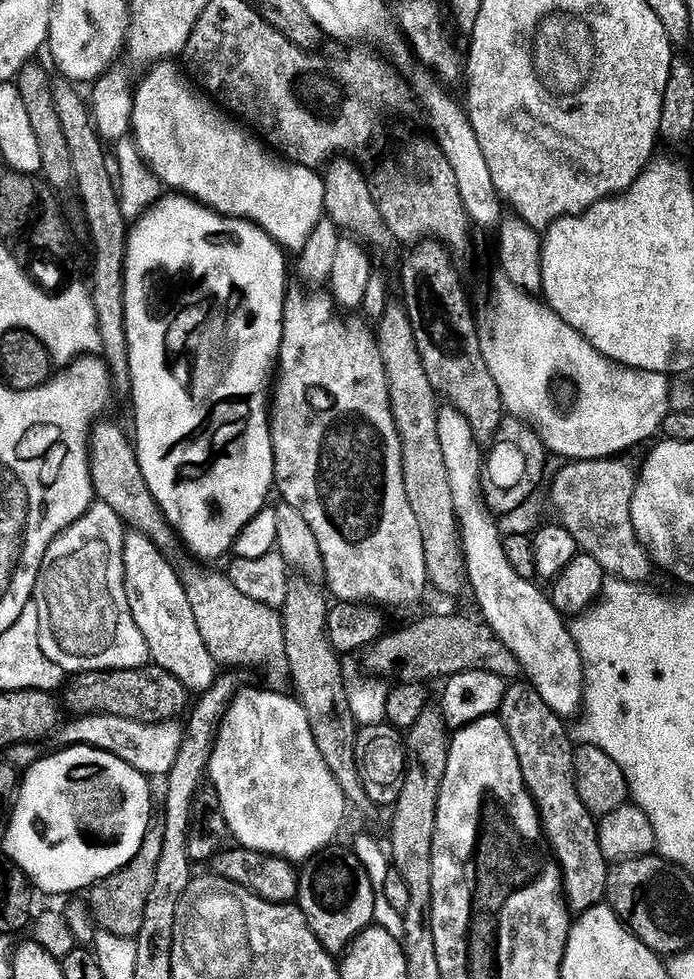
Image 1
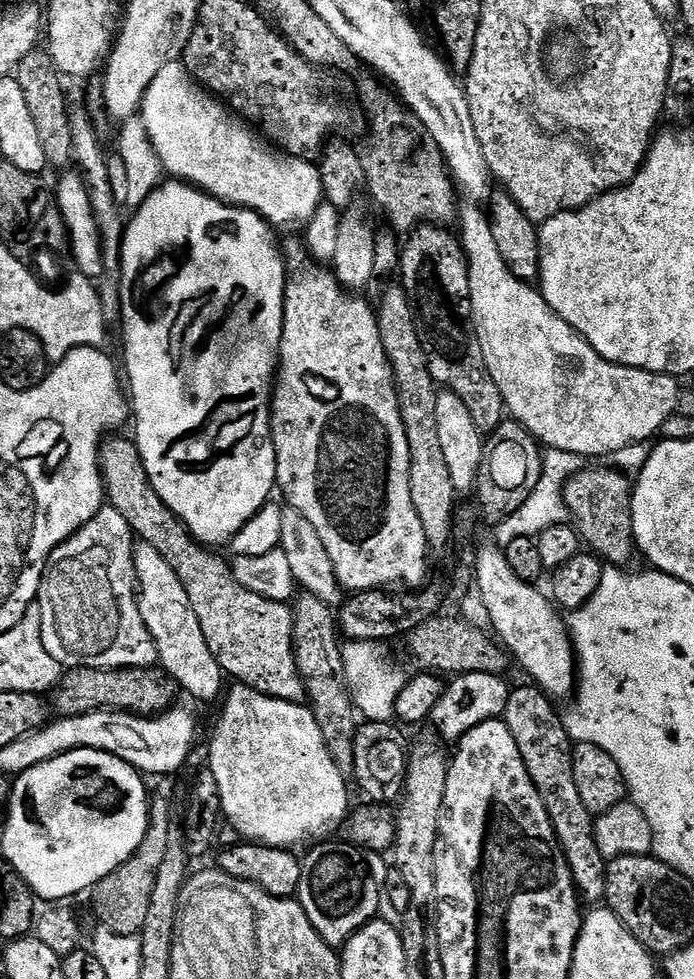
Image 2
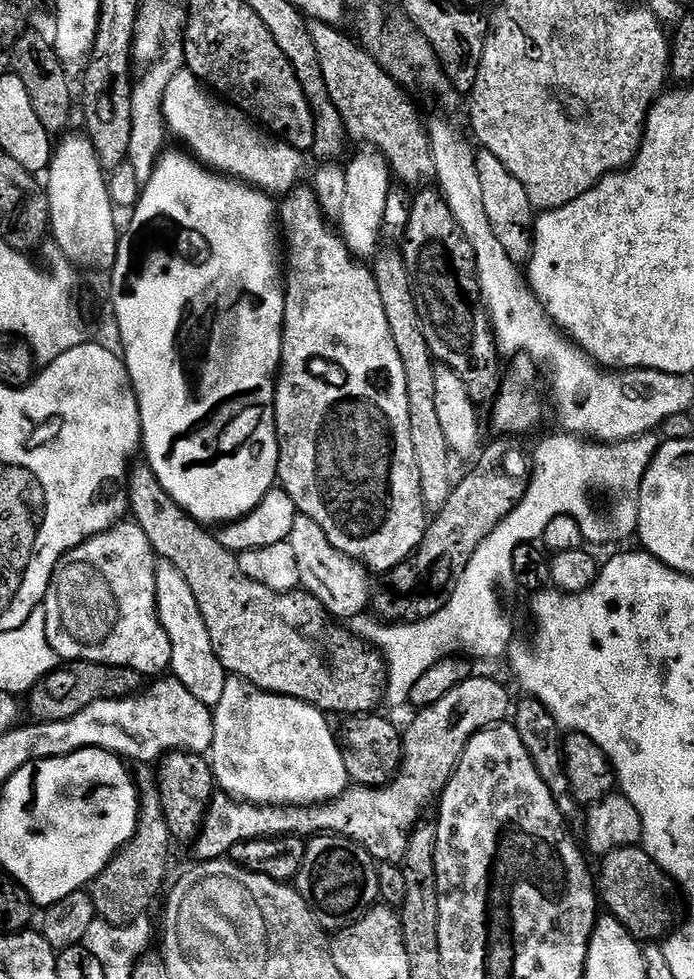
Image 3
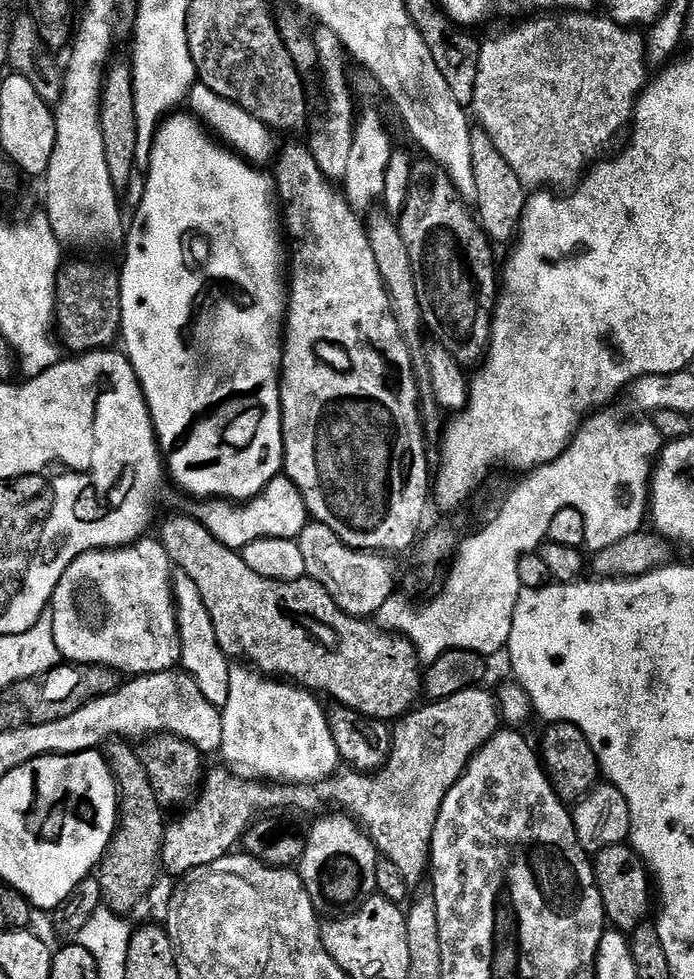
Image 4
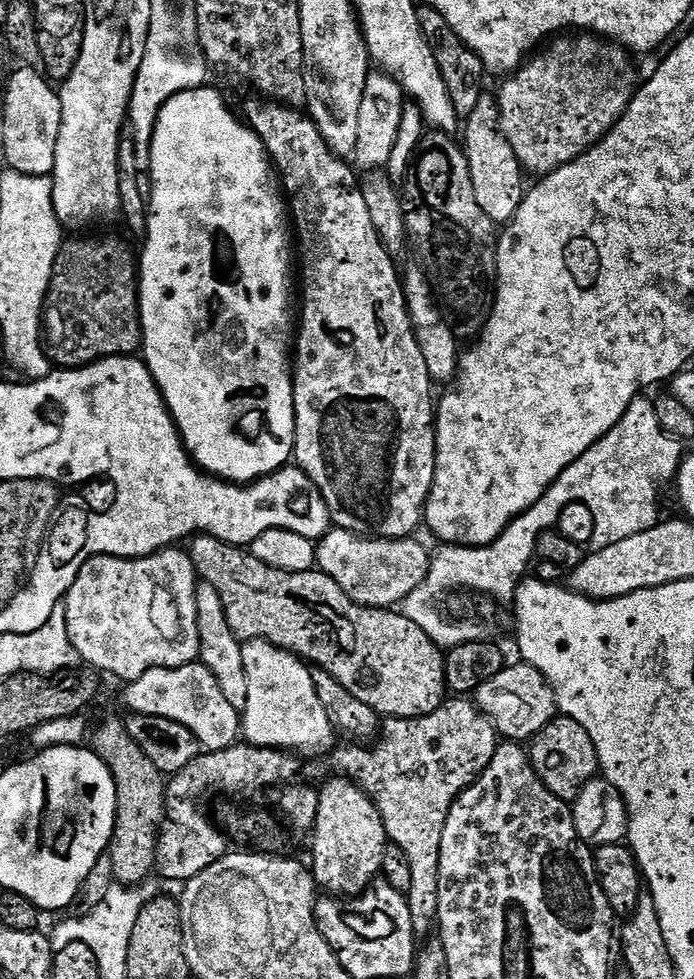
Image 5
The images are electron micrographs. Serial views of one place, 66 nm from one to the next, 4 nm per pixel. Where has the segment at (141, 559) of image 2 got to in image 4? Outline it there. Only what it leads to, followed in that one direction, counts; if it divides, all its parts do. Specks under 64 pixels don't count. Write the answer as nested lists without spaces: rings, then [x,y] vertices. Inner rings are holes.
[[[180,574],[174,580],[174,603],[176,606],[176,625],[180,628],[180,664],[183,671],[198,682],[202,694],[211,704],[227,705],[230,686],[234,679],[234,672],[228,669],[229,657],[224,655],[220,643],[214,632],[212,616],[198,592],[198,586],[186,575]]]

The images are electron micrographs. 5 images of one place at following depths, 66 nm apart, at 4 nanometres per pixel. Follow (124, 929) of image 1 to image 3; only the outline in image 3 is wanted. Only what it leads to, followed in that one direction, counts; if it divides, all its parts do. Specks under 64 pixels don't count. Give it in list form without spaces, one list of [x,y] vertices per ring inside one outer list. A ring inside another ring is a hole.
[[[140,766],[137,769],[134,779],[136,793],[140,796],[140,809],[134,834],[130,842],[126,842],[126,846],[113,856],[111,862],[90,885],[97,917],[114,927],[126,927],[139,916],[145,915],[149,911],[147,908],[155,902],[156,895],[165,891],[164,875],[168,872],[168,851],[174,848],[170,826],[166,826],[166,814],[162,810],[156,772],[148,766]]]

